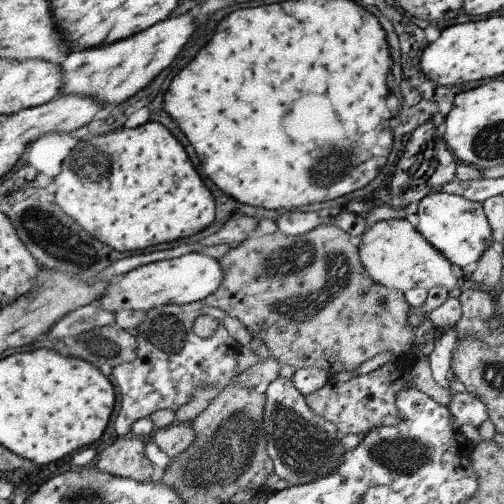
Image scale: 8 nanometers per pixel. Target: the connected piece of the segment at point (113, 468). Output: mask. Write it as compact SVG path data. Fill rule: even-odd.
M136 436L117 438L112 446L97 455L93 465L104 473L139 483L152 480L152 464L144 456L144 442Z

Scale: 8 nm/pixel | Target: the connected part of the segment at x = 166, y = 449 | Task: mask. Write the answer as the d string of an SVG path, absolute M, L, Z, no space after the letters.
M175 422L166 428L155 431L150 440L171 459L180 456L182 452L194 444L195 430L189 422Z

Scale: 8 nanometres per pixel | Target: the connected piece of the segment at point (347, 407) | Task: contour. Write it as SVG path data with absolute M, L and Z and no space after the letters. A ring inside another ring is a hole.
M416 344L413 349L398 357L394 363L385 363L382 367L366 375L352 377L346 382L331 380L320 390L306 396L308 406L320 418L335 423L338 431L347 434L368 434L372 429L389 426L401 422L399 407L396 406L396 395L400 391L414 389L414 352L418 352Z

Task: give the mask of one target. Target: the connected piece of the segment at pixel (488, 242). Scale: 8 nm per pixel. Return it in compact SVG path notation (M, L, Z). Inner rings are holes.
M441 190L433 194L428 193L419 200L415 211L419 220L418 229L424 238L460 268L478 262L495 241L492 226L481 202L472 202L471 199Z

